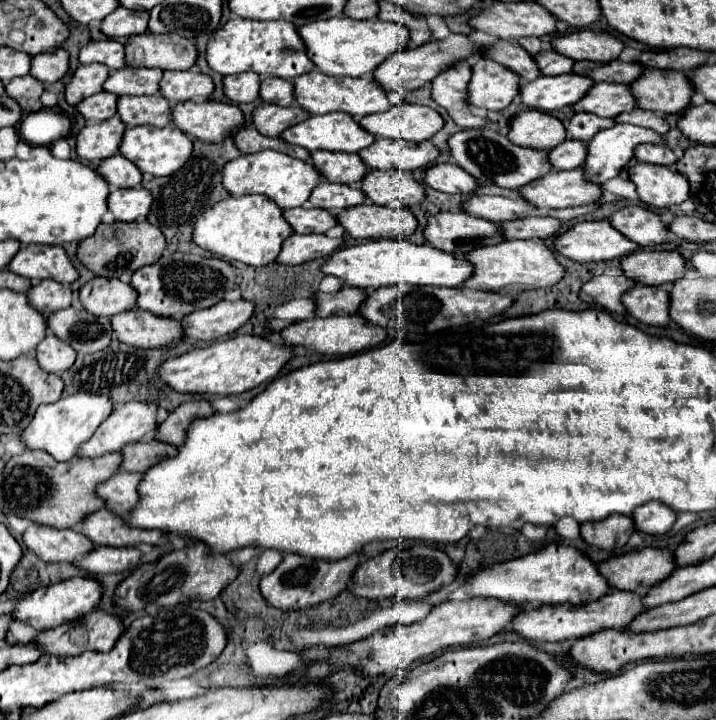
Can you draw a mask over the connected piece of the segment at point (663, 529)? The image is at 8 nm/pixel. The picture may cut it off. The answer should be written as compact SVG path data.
M648 502L634 510L632 520L634 526L646 534L666 534L674 524L676 514L662 502Z

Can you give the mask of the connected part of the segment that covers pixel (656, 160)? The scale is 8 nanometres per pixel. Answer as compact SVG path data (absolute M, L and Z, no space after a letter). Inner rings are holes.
M638 144L634 156L638 162L660 164L660 166L672 166L678 160L668 146L658 146L658 144Z

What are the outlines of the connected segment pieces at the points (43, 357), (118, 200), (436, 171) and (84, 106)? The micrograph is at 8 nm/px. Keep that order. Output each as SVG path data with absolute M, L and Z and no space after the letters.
M48 334L36 348L36 360L42 366L42 370L62 374L74 364L76 352L70 346L66 346L66 342L58 340L54 334Z
M122 188L108 194L108 210L122 222L146 216L150 212L150 204L152 196L146 188Z
M434 164L424 172L426 186L446 194L472 194L478 188L476 178L456 164Z
M98 92L76 104L76 110L80 116L86 118L86 122L102 122L116 114L116 100L118 96L110 92Z

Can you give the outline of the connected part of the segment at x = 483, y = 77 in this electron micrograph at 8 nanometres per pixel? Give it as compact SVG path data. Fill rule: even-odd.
M480 58L472 66L472 78L468 82L468 102L486 110L504 110L518 94L520 78L502 68L502 64Z

